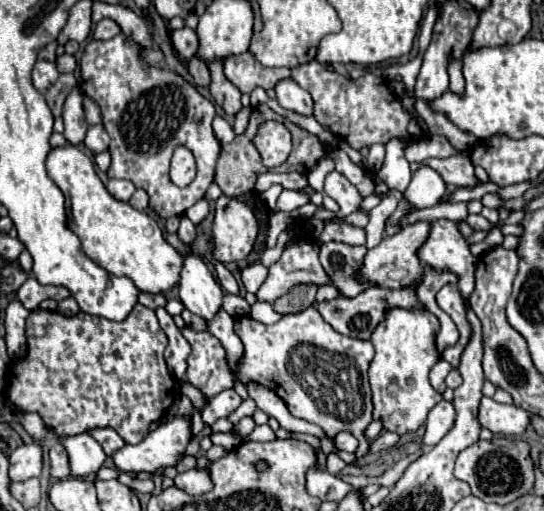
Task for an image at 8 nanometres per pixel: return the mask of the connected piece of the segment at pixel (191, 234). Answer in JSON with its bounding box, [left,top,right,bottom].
[177,217,197,245]

